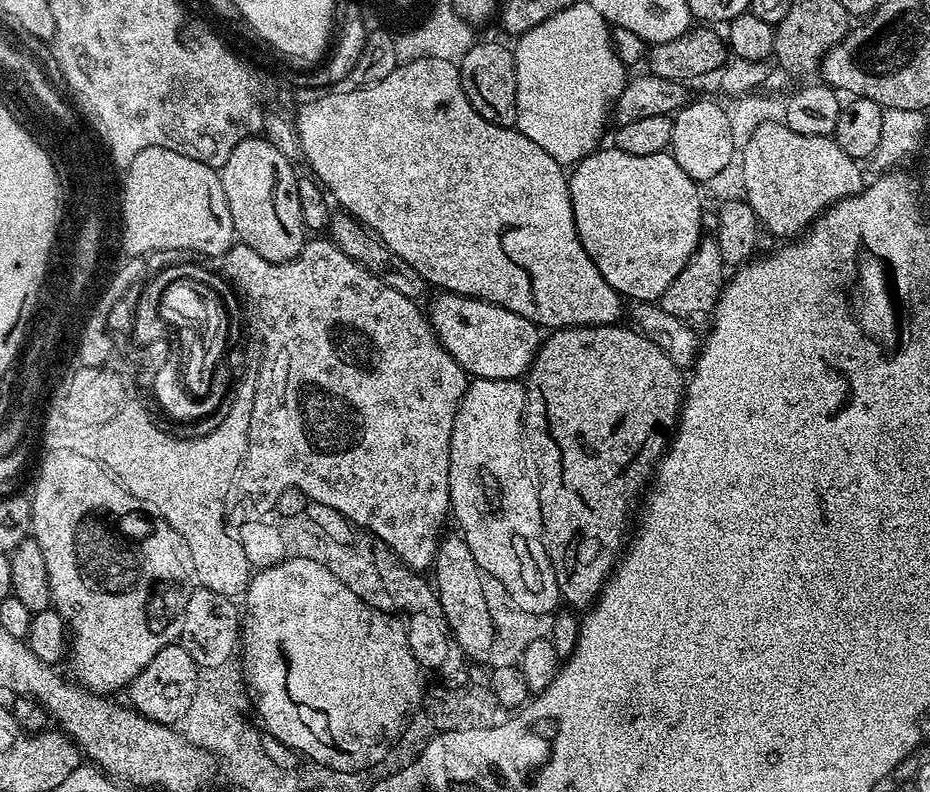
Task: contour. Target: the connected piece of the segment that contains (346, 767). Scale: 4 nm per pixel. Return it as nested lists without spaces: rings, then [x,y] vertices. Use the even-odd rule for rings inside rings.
[[[290,558],[289,560],[279,560],[276,564],[271,564],[269,568],[259,569],[253,575],[252,579],[248,582],[248,591],[243,593],[242,596],[242,623],[240,625],[240,638],[239,647],[244,652],[244,660],[242,659],[242,671],[244,673],[244,679],[246,681],[247,691],[250,693],[250,700],[256,703],[256,712],[260,715],[260,720],[265,724],[267,735],[274,737],[278,742],[282,742],[291,748],[293,752],[299,754],[301,757],[309,756],[309,761],[315,762],[317,765],[333,768],[339,772],[359,772],[365,771],[364,767],[371,762],[372,759],[379,757],[384,751],[386,741],[392,736],[395,736],[396,728],[401,728],[404,720],[404,712],[409,712],[411,709],[411,703],[414,702],[415,695],[420,695],[420,672],[414,671],[412,665],[412,656],[408,656],[404,653],[404,640],[388,640],[388,632],[380,632],[380,624],[372,624],[372,618],[370,616],[364,616],[364,610],[356,608],[356,602],[348,600],[348,592],[340,592],[340,584],[332,584],[332,578],[330,576],[324,576],[324,568],[317,568],[317,563],[310,558]]]

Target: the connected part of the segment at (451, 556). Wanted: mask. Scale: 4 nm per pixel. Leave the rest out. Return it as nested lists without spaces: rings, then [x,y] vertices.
[[[454,534],[445,535],[441,539],[432,567],[432,574],[434,574],[432,582],[439,603],[443,605],[448,622],[451,623],[455,640],[461,646],[465,657],[472,660],[487,659],[492,651],[494,628],[486,598],[483,597],[481,578],[484,574],[463,537]]]

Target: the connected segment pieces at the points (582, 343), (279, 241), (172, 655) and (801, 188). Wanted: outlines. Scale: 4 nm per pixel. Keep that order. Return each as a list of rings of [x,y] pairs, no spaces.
[[[619,323],[593,324],[587,328],[558,328],[549,331],[543,337],[534,362],[528,368],[526,379],[523,381],[524,438],[527,451],[530,453],[531,463],[534,465],[535,475],[538,477],[544,545],[546,546],[546,554],[550,558],[550,566],[554,570],[554,578],[558,582],[560,599],[573,610],[591,608],[596,603],[596,597],[604,588],[604,583],[612,575],[626,547],[624,531],[628,528],[628,511],[631,510],[636,495],[638,495],[638,500],[641,493],[645,491],[656,465],[660,463],[660,458],[670,443],[670,433],[678,423],[686,391],[685,373],[665,352],[658,350],[658,346],[654,346],[654,342],[650,342],[650,338],[646,338],[636,331],[635,327],[620,327]]]
[[[253,134],[238,142],[218,169],[239,243],[250,246],[268,262],[296,260],[306,243],[302,206],[298,206],[298,172],[292,168],[293,161],[287,160],[278,146],[272,146],[263,135]]]
[[[165,643],[164,647],[158,650],[158,654],[154,654],[154,658],[146,662],[144,669],[128,685],[127,703],[148,720],[169,726],[179,725],[184,719],[186,710],[190,710],[190,702],[194,702],[199,677],[197,664],[190,658],[190,654],[186,652],[182,644]]]
[[[768,118],[764,124],[758,124],[754,131],[749,132],[747,139],[742,144],[742,151],[738,156],[740,176],[744,179],[743,199],[754,210],[761,225],[771,235],[777,238],[795,238],[813,224],[831,206],[847,196],[854,196],[865,187],[866,181],[860,173],[861,165],[832,136],[807,136],[790,130],[790,126]]]

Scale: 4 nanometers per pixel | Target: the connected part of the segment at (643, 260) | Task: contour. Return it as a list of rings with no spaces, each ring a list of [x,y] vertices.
[[[615,146],[609,148],[601,147],[599,150],[592,151],[581,162],[571,169],[568,176],[568,189],[570,190],[570,202],[574,210],[574,222],[578,230],[578,238],[582,242],[582,246],[586,250],[588,257],[594,262],[594,266],[598,266],[598,270],[602,274],[602,278],[606,278],[606,282],[610,282],[610,286],[621,297],[627,298],[632,302],[656,302],[659,301],[660,295],[667,290],[670,282],[674,282],[674,278],[678,278],[678,274],[682,274],[682,270],[686,266],[686,262],[690,262],[693,256],[697,255],[702,233],[704,228],[704,212],[700,209],[700,192],[697,181],[690,178],[690,174],[686,174],[686,170],[682,170],[682,166],[678,166],[678,162],[668,152],[659,152],[658,154],[626,154],[622,149]]]

